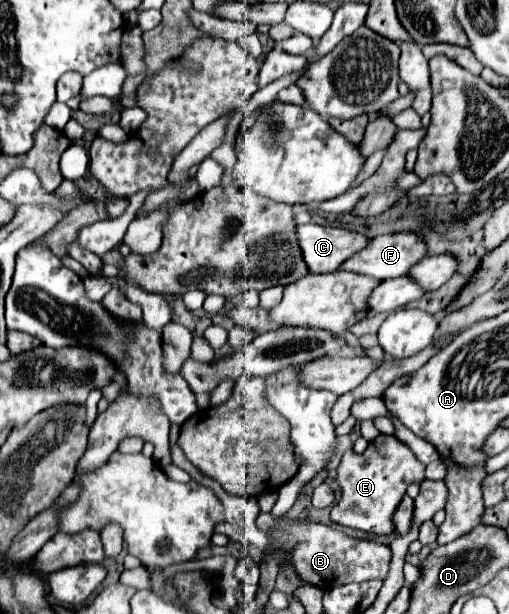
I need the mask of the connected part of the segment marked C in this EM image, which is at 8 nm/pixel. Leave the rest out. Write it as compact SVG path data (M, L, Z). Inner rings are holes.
M315 223L297 227L303 259L311 273L331 273L341 269L347 257L365 249L367 237L339 227L323 227Z

